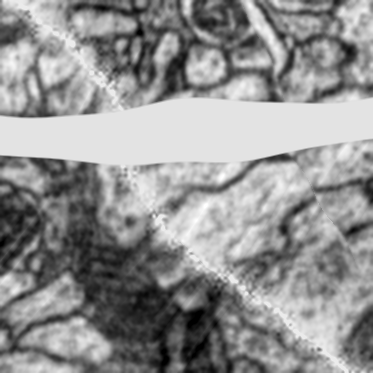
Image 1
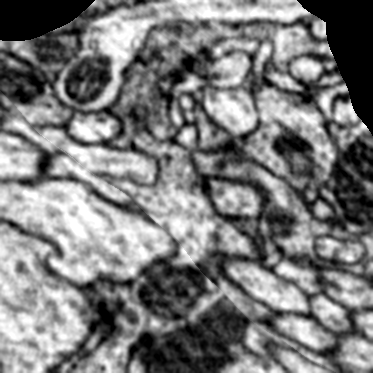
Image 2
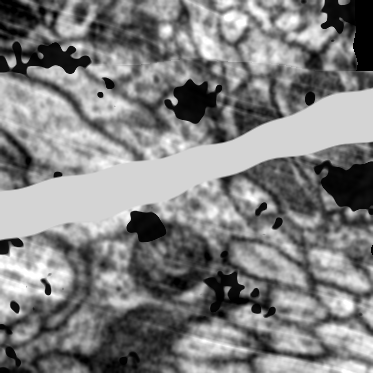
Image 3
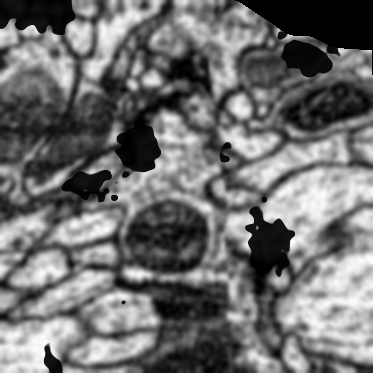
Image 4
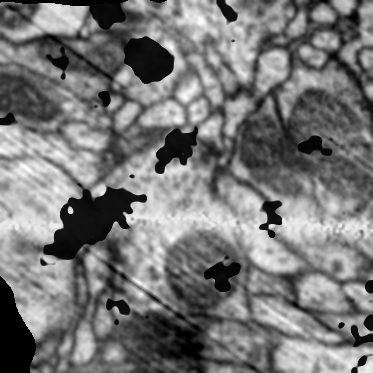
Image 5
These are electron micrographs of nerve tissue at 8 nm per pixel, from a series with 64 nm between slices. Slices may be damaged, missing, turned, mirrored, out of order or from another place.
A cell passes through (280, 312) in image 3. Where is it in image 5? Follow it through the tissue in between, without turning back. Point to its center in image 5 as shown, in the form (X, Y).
(316, 292)

